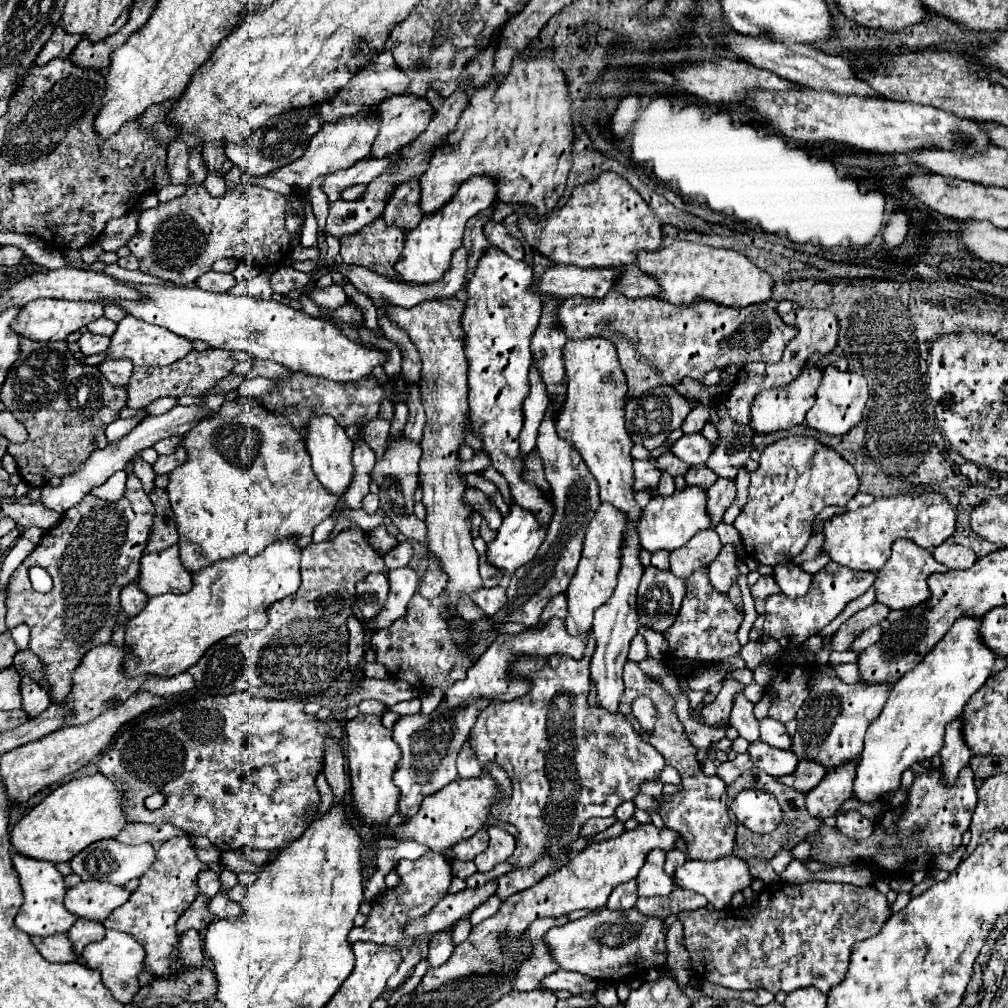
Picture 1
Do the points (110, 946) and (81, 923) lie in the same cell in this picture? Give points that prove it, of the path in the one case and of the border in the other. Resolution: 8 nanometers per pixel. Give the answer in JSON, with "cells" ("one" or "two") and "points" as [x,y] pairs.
{"cells":"two","points":[[86,966],[87,962],[83,957],[83,951],[88,944],[103,940],[107,929]]}

